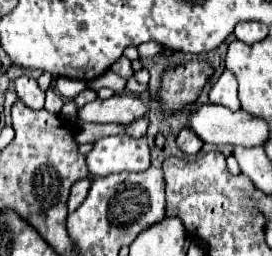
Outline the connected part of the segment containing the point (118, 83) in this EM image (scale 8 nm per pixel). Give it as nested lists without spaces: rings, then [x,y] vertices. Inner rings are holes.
[[[111,69],[107,70],[103,75],[88,82],[89,88],[98,91],[102,87],[112,89],[115,94],[121,94],[126,86],[127,80],[114,73]]]

